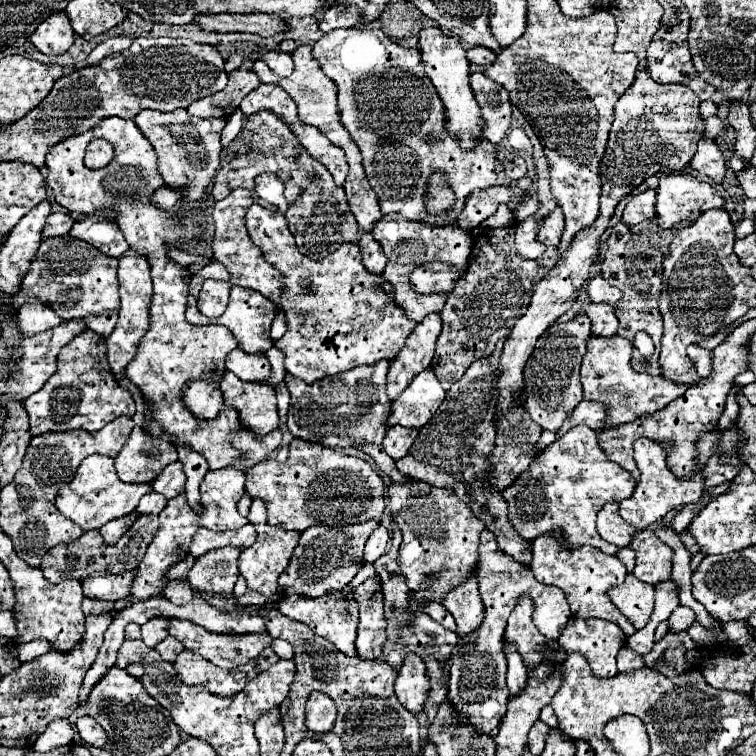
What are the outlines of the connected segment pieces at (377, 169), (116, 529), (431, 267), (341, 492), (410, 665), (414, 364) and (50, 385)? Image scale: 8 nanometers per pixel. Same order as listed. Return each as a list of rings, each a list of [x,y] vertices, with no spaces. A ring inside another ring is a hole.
[[[351,27],[325,33],[313,45],[313,59],[339,87],[341,123],[361,149],[363,169],[371,189],[379,197],[383,215],[401,213],[413,223],[455,223],[471,191],[495,185],[495,157],[499,145],[481,139],[471,151],[463,151],[459,147],[459,139],[455,139],[445,127],[447,117],[443,103],[427,75],[423,75],[419,49],[407,49],[391,41],[381,29]],[[435,125],[437,137],[431,145],[425,145],[423,139],[427,133],[435,131]],[[433,169],[443,169],[447,173],[449,185],[457,195],[453,211],[441,217],[425,215],[425,187],[419,187]]]
[[[131,513],[131,515],[127,515],[127,517],[123,517],[123,519],[115,519],[115,521],[109,521],[109,523],[105,523],[101,529],[99,529],[99,533],[103,535],[103,541],[107,543],[107,545],[111,545],[111,543],[117,543],[117,539],[131,527],[131,521],[133,521],[133,517],[135,515],[139,515],[139,513]]]
[[[425,263],[409,275],[409,283],[417,293],[443,293],[451,291],[459,279],[459,271],[445,263]]]
[[[293,439],[289,443],[289,459],[285,463],[267,459],[253,465],[247,473],[245,491],[265,501],[269,525],[285,525],[285,529],[295,531],[305,531],[323,523],[351,525],[381,519],[385,509],[383,479],[365,459],[303,439]]]
[[[407,655],[395,681],[397,699],[407,711],[419,713],[427,699],[427,691],[429,691],[429,677],[423,659],[419,659],[419,655]]]
[[[431,313],[421,323],[417,323],[413,333],[407,337],[405,347],[399,351],[399,355],[391,361],[389,367],[387,397],[391,401],[395,401],[405,391],[405,387],[413,381],[415,375],[419,375],[423,369],[431,365],[439,331],[441,315]]]
[[[83,331],[69,345],[65,345],[57,357],[57,371],[35,395],[25,399],[29,413],[29,425],[33,435],[47,431],[99,431],[103,425],[119,415],[135,415],[133,395],[123,389],[115,377],[111,377],[107,365],[105,339],[93,331]]]

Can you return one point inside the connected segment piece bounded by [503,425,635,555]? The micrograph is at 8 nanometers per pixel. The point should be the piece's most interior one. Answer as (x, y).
(568, 482)

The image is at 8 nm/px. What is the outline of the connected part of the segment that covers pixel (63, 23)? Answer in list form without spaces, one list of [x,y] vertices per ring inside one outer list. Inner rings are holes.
[[[55,13],[55,15],[49,15],[35,29],[29,41],[45,55],[59,55],[73,45],[75,31],[71,31],[71,23],[65,13]]]

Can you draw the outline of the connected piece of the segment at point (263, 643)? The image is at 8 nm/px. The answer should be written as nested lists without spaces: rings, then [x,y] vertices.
[[[171,619],[169,635],[175,635],[187,649],[199,653],[203,659],[207,659],[213,665],[217,665],[221,669],[227,669],[227,671],[247,663],[249,659],[253,659],[265,647],[271,645],[271,637],[269,635],[219,635],[219,633],[211,633],[211,631],[191,623],[191,621],[181,621],[181,619]]]

